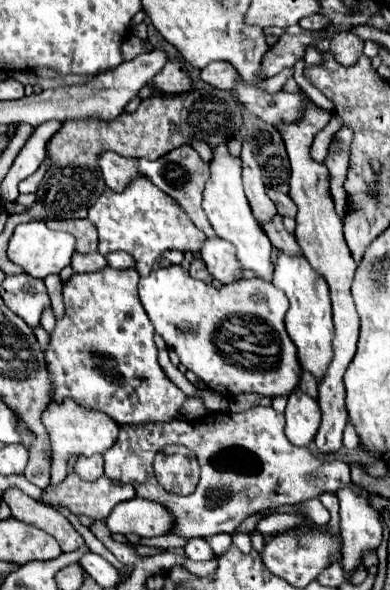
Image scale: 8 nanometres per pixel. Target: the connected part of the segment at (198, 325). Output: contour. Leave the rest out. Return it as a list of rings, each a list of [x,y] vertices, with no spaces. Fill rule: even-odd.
[[[174,264],[168,268],[154,268],[146,278],[140,278],[138,292],[154,330],[164,338],[166,346],[180,356],[180,362],[190,372],[194,372],[208,388],[224,396],[256,392],[272,398],[290,394],[292,390],[298,388],[302,368],[296,356],[296,346],[290,340],[284,326],[288,300],[282,290],[274,288],[272,282],[264,282],[260,278],[250,280],[242,278],[232,284],[214,288],[212,284],[206,284],[202,280],[194,280],[188,272],[184,272],[180,266]]]

